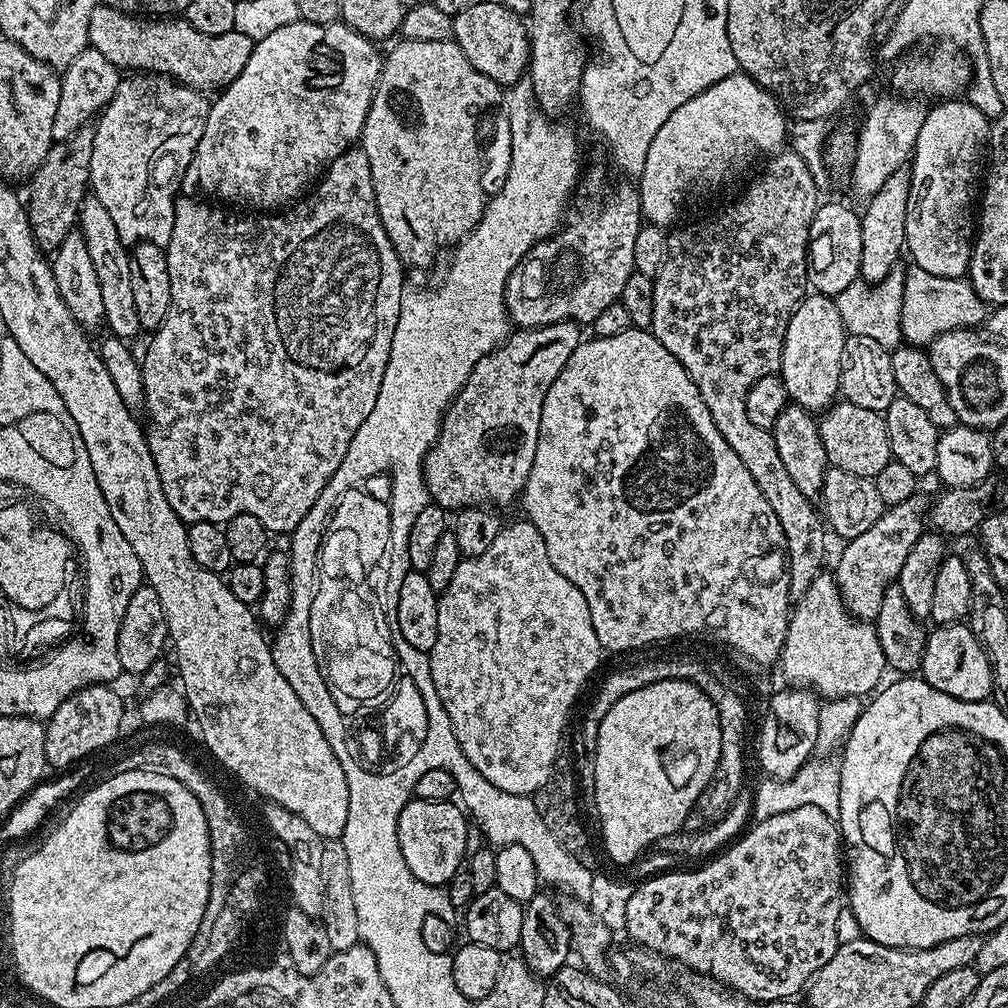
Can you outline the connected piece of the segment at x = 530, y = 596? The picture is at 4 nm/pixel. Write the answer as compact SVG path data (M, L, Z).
M519 518L513 524L505 523L501 527L498 538L487 550L477 556L463 557L454 570L454 578L450 578L450 586L446 586L439 597L438 610L438 642L434 642L432 651L428 653L430 674L434 678L434 690L438 690L438 698L452 719L454 734L458 738L458 746L462 746L462 754L470 758L474 770L486 778L486 782L494 782L498 790L506 790L506 794L515 796L532 796L539 788L546 786L548 779L557 771L556 759L560 756L560 739L564 736L564 727L568 724L568 715L584 688L584 683L596 672L600 664L602 649L598 642L598 634L594 634L594 622L590 622L590 606L586 606L586 598L582 598L582 590L574 586L574 582L562 578L558 570L554 570L554 562L546 554L546 542L542 542L542 534L526 518Z

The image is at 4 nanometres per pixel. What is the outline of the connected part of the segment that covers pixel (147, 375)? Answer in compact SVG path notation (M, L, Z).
M359 146L348 148L338 158L334 158L334 162L328 167L328 171L324 173L319 183L307 195L295 201L291 206L285 207L275 214L239 216L236 212L239 211L229 210L224 206L217 206L215 203L205 202L200 198L193 198L183 194L176 197L174 230L170 234L170 242L166 246L168 269L170 270L170 310L166 314L164 321L160 323L159 328L151 333L152 341L148 344L148 353L142 356L142 367L140 370L142 382L144 383L143 411L145 413L148 412L146 435L150 446L150 454L154 458L154 466L158 466L158 478L162 482L162 490L166 494L166 502L170 502L170 510L174 510L174 514L178 514L178 518L183 520L185 524L210 522L211 524L223 526L228 523L230 518L234 518L238 514L254 514L260 519L262 526L268 529L269 533L284 532L284 534L291 534L298 526L298 522L302 522L302 518L306 518L310 506L314 506L318 494L322 494L326 482L334 474L334 470L338 470L342 458L346 458L346 450L350 450L350 438L354 438L358 426L362 426L362 422L366 422L366 414L370 414L370 410L374 410L374 402L378 402L378 390L382 390L382 374L386 370L386 362L390 358L390 342L394 342L394 330L398 326L400 303L406 291L406 285L404 285L406 268L382 226L382 218L378 214L378 206L374 198L374 178L370 176L370 161L366 159L364 149Z

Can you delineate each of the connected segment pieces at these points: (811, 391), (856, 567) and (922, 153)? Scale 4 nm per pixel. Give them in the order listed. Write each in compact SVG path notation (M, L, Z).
M809 294L797 306L784 335L784 349L778 375L784 379L789 401L801 404L813 414L832 407L840 396L842 374L842 346L846 331L838 314L835 299L830 296Z
M923 494L906 498L906 502L898 502L885 507L882 518L878 518L878 522L874 522L874 526L870 526L870 530L865 530L864 533L858 534L858 538L849 540L843 545L840 561L837 562L836 568L834 567L834 575L836 585L840 587L840 596L853 616L869 622L876 620L879 607L882 605L883 595L886 594L886 590L891 584L899 581L902 566L905 564L907 556L910 555L910 550L914 550L914 542L918 542L918 538L926 531L926 517L929 507L929 497L926 498Z
M944 98L928 108L922 130L918 130L916 151L910 157L912 193L904 243L907 255L912 255L911 263L922 270L930 270L930 274L958 280L967 273L974 239L974 205L978 200L978 181L982 176L980 155L986 152L989 127L990 118L966 98Z

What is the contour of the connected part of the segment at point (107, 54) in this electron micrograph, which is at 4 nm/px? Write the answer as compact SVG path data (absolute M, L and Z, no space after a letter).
M102 2L97 3L96 9L90 14L88 42L115 68L132 68L128 70L167 76L205 94L227 88L234 78L238 78L238 74L242 74L242 70L246 70L254 43L246 38L246 34L238 31L221 36L201 34L183 18L141 18L136 14L119 12L117 8Z

